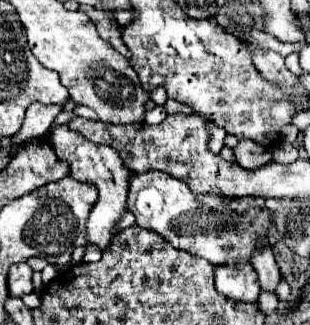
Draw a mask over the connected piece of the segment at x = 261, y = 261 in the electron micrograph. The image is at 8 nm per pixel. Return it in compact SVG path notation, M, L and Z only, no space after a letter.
M259 243L257 251L253 253L253 267L259 275L259 283L261 283L261 289L267 291L267 293L273 293L281 281L281 273L279 273L279 267L275 263L275 257L273 257L273 251L269 245L265 243Z

